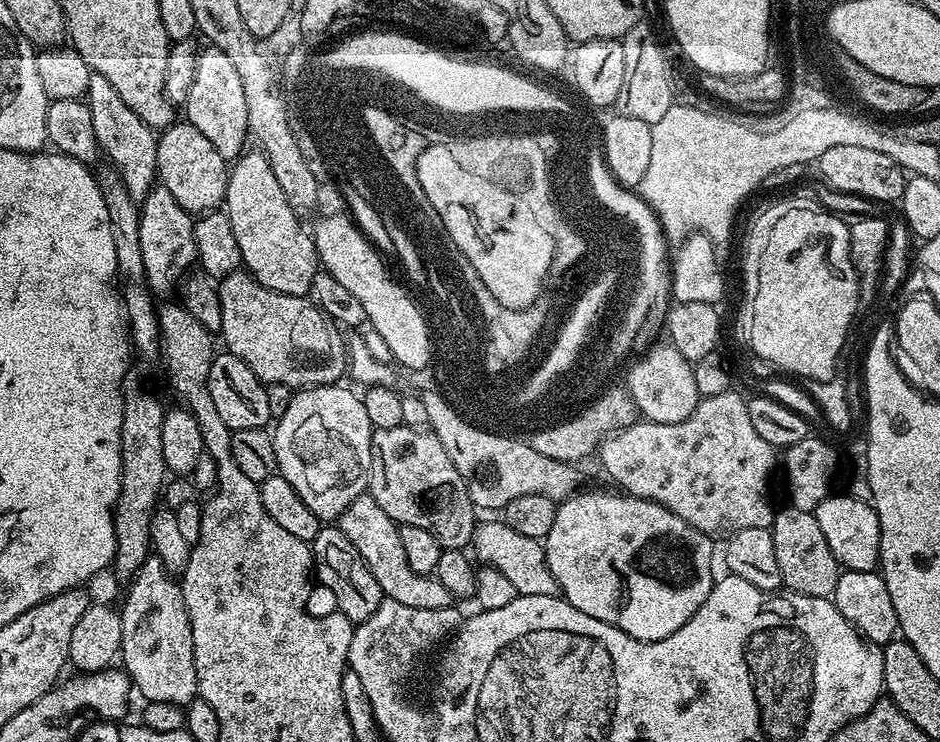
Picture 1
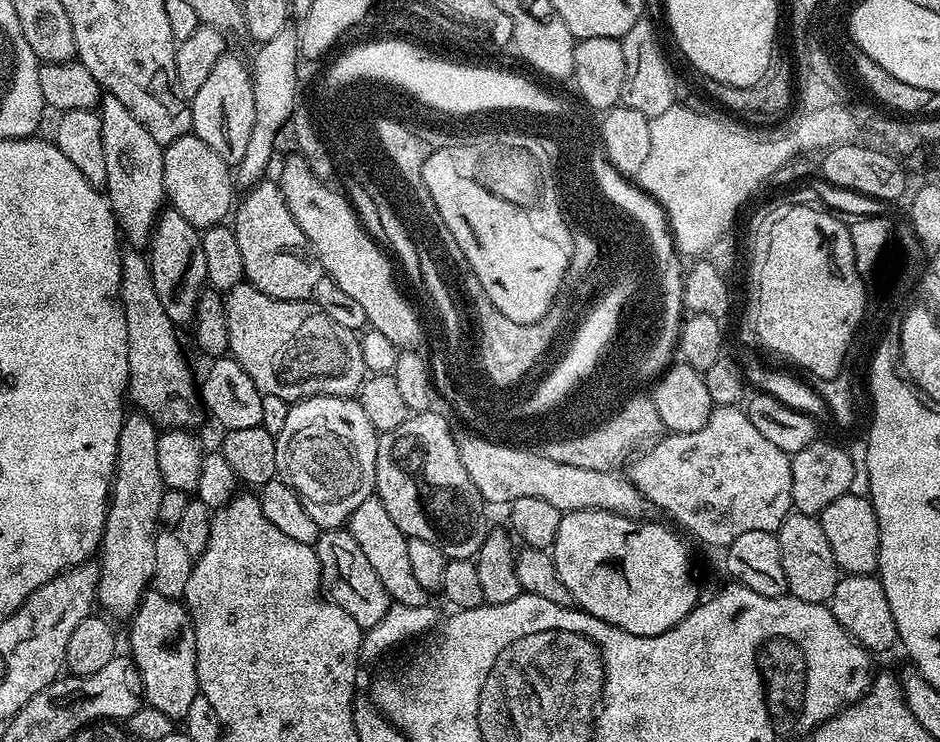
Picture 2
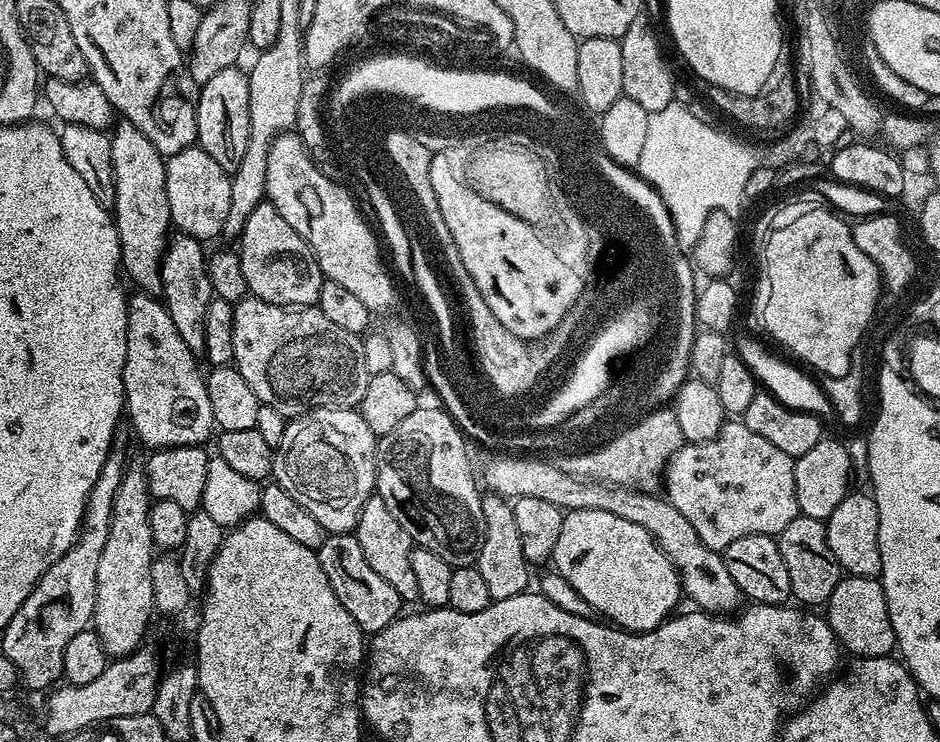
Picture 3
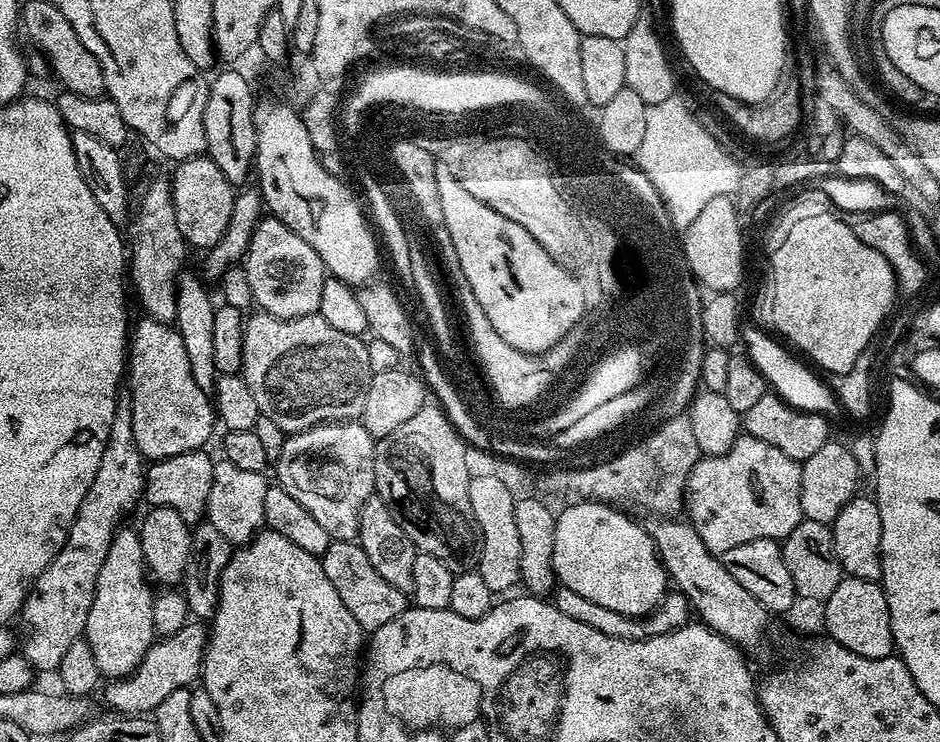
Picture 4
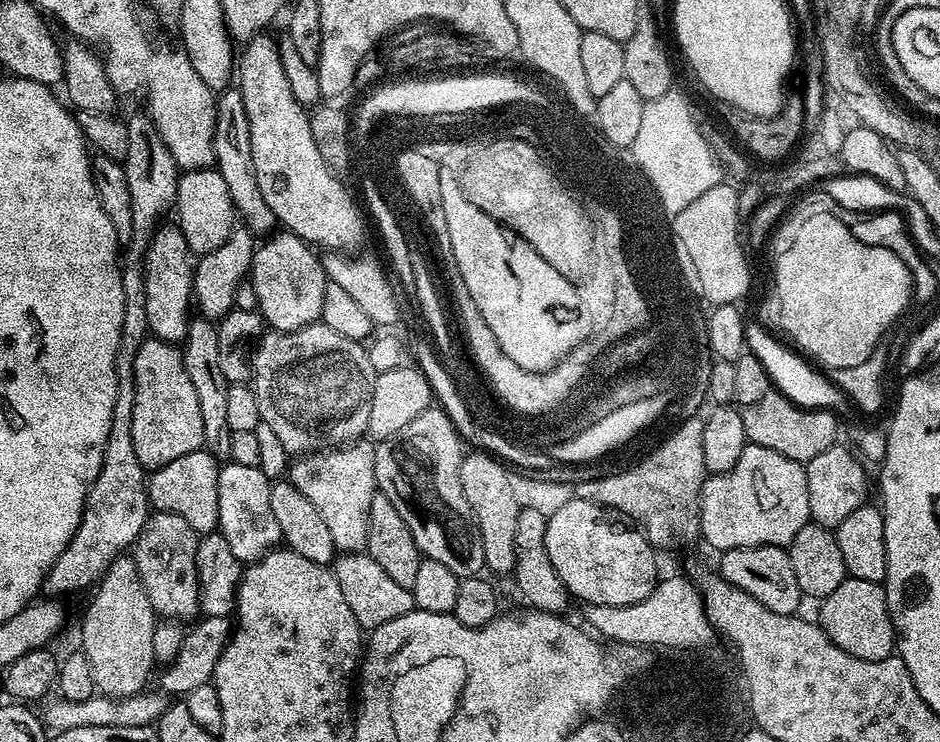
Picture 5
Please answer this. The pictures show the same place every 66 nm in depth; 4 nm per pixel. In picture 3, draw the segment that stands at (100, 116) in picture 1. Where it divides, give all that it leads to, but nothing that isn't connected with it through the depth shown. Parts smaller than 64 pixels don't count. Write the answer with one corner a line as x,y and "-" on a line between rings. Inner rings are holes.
121,119
111,129
110,135
110,154
114,158
114,202
111,211
120,239
120,262
127,279
129,276
139,291
156,294
160,291
160,263
174,228
170,198
166,198
166,160
154,142
150,142
138,126
126,119

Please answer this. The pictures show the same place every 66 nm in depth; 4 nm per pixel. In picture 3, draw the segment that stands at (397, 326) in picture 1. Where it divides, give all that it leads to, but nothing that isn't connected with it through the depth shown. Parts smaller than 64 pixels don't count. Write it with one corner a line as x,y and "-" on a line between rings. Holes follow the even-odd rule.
284,130
269,144
266,158
267,203
274,205
278,214
282,214
282,218
286,218
286,222
302,234
312,248
325,280
333,280
345,290
351,290
373,314
394,307
396,288
380,261
382,244
377,233
368,229
351,194
343,188
344,184
323,173
303,139
305,137
295,131

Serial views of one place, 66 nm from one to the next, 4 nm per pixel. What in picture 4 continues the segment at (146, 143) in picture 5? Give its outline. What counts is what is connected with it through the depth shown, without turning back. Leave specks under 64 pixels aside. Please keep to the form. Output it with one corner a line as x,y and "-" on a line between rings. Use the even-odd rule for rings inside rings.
121,390
116,393
116,405
114,406
114,422
110,422
110,434
106,438
106,446
102,450
102,462
98,462
98,474
94,474
94,482
90,482
90,490
86,490
86,498
82,498
82,506
78,506
78,514
74,518
74,522
68,531
66,542
62,546
62,550
58,550
56,557
50,562
50,566
46,566
46,570
42,570
42,574
38,574
38,578
32,583
32,588
28,592
28,597
24,599
24,607
22,609
22,617
24,616
24,624
28,629
24,632
24,648
22,655
32,663
33,669
37,673
52,672
55,673
60,667
62,658
66,655
66,649
70,647
74,641
81,639
86,626
86,618
90,614
90,606
96,597
96,583
98,582
98,570
102,570
102,562
106,562
106,554
110,554
110,542
114,538
116,529
125,523
124,515
135,506
141,503
144,494
144,478
146,475
146,461
144,455
138,450
138,442
134,442
134,414
132,413
132,394
127,390

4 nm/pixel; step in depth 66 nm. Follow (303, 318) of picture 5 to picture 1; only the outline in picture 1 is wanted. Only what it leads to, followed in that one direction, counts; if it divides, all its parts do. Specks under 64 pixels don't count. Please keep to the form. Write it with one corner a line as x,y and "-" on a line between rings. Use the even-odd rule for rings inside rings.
259,150
245,151
231,165
228,173
228,189
224,195
223,207
230,218
230,226
234,226
234,238
238,242
238,250
242,250
243,267
262,286
274,290
278,294
307,297
312,290
314,274
320,268
320,258
316,254
316,241
313,233
303,228
301,217
286,202
286,194
282,194
282,186
278,186
278,178
274,178
274,170
270,170
270,162

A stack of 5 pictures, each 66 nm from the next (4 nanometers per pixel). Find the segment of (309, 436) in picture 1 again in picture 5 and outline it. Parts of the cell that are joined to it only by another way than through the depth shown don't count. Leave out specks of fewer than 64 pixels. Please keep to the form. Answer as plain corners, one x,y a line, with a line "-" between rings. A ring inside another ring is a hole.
361,438
343,446
308,450
291,461
286,478
316,507
334,537
337,553
364,552
368,547
368,511
377,492
374,474
374,444

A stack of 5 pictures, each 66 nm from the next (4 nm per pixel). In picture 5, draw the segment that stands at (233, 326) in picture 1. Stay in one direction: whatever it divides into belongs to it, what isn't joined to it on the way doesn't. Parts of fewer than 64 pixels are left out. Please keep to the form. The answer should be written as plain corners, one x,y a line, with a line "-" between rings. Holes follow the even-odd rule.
317,322
305,328
299,328
293,332
265,331
259,337
258,343
254,348
250,387
252,393
258,398
258,414
263,423
274,426
274,434
278,434
278,438
282,441
282,446
290,454
300,454
305,450
315,449
317,446
340,446
345,442
355,442
361,439
368,431
368,423
370,422
370,398
374,394
375,381
376,371
374,370
374,366
370,366
370,354
368,353
367,347
361,341
342,338
342,334
336,333
335,330
330,330
330,326
326,326
323,322

